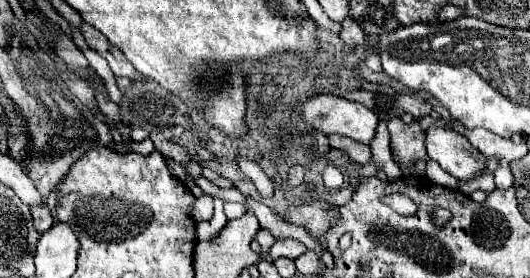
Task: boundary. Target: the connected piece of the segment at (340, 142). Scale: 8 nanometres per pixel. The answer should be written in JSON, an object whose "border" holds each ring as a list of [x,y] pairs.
{"border":[[[331,134],[329,142],[331,142],[331,148],[347,152],[347,156],[351,158],[351,162],[355,162],[359,166],[365,166],[365,164],[371,162],[371,148],[367,144],[359,144],[355,140],[339,136],[339,134]]]}

